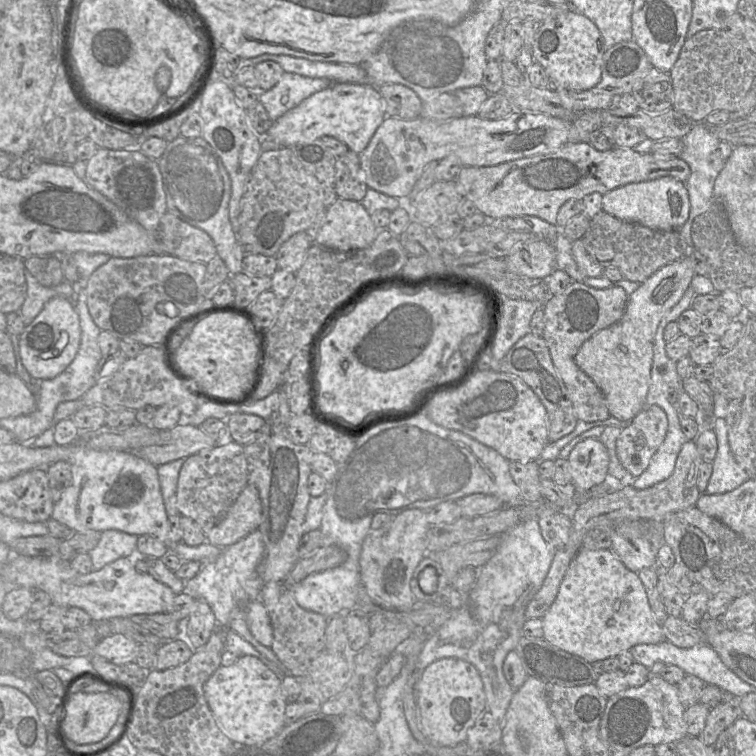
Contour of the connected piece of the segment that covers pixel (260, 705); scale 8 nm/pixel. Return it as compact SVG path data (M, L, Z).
M241 655L232 665L221 665L204 684L204 695L218 727L240 748L257 748L275 737L285 726L284 712L287 702L281 679L254 656Z

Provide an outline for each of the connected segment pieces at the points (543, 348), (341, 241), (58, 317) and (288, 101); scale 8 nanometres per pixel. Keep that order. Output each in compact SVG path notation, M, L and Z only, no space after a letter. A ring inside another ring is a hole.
M532 333L519 339L501 360L500 372L519 377L538 396L546 409L548 419L548 443L571 433L578 421L568 391L553 365L545 340Z
M338 198L325 212L324 223L314 243L336 251L354 251L370 246L375 240L377 228L371 216L360 202Z
M61 296L50 299L18 338L20 359L30 376L42 380L57 377L74 360L80 346L81 328L74 303Z
M284 72L275 86L267 91L258 88L257 94L259 102L265 108L271 121L274 122L312 94L322 91L332 84L325 78L309 78Z

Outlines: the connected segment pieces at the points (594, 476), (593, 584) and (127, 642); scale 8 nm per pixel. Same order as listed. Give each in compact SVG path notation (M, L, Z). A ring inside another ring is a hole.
M587 438L577 443L567 460L571 484L577 492L590 491L606 479L609 455L599 439Z
M611 549L580 550L570 563L556 598L542 617L543 638L553 646L580 656L589 663L616 657L638 644L657 644L665 640L638 573L624 566Z
M109 634L94 648L93 654L116 665L135 662L139 643L122 634Z

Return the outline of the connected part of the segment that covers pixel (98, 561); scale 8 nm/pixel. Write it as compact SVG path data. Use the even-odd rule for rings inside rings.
M102 531L98 544L88 553L92 559L93 569L99 570L119 558L143 556L136 551L137 540L138 536L123 531Z

